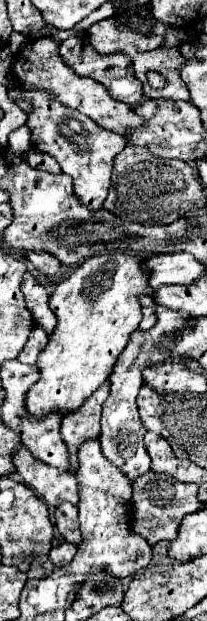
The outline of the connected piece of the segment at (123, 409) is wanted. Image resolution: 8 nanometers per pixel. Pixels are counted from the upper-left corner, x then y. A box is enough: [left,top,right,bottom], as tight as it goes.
[100,306,190,480]

